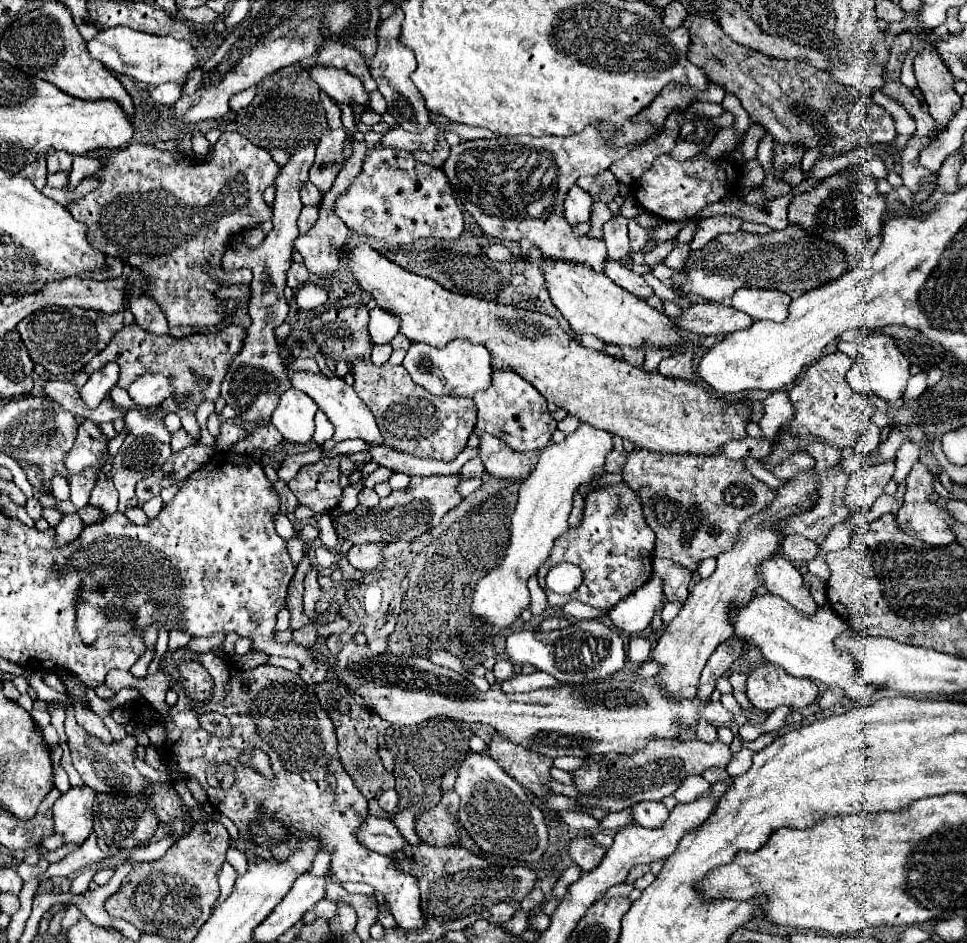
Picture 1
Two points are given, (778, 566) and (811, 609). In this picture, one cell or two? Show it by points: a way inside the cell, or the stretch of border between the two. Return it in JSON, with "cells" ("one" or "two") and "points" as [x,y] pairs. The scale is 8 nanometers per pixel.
{"cells":"one","points":[[787,587]]}

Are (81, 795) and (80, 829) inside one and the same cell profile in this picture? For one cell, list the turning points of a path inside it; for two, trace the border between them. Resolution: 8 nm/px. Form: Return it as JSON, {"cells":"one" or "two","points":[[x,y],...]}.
{"cells":"one","points":[[75,813]]}

